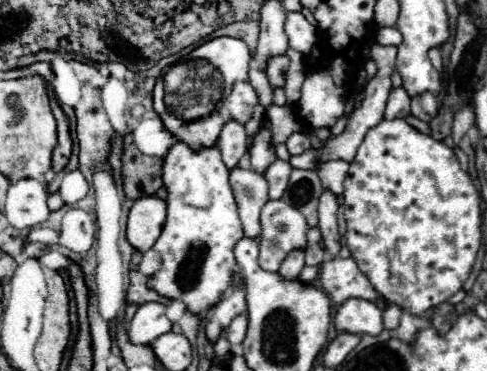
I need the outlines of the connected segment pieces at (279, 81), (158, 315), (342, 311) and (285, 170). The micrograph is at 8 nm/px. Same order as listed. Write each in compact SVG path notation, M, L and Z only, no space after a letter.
M275 55L267 59L267 77L273 87L283 87L285 85L285 71L289 67L289 57L287 55Z
M143 303L129 323L131 343L151 345L157 337L169 333L173 323L167 319L165 311L167 307L163 303Z
M347 299L335 315L337 331L359 335L379 335L383 331L383 311L375 301Z
M277 159L265 173L267 181L269 181L269 199L281 199L281 195L287 189L289 183L289 175L291 175L291 163L289 161L281 161Z

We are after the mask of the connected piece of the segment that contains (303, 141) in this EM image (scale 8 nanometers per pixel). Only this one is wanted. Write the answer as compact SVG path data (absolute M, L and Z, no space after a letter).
M293 133L289 139L287 139L287 149L291 155L301 155L305 153L307 149L311 147L311 141L305 133Z

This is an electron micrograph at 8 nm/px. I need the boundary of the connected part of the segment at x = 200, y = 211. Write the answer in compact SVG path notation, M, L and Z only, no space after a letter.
M177 141L165 155L163 183L169 191L167 221L163 225L161 237L153 245L161 253L163 263L161 269L149 279L149 287L153 287L157 293L165 297L181 299L187 305L187 309L193 313L205 313L221 299L223 291L231 285L233 265L235 265L233 247L239 239L243 239L243 225L237 215L237 205L229 187L229 169L225 167L221 153L215 145L191 149L187 143Z

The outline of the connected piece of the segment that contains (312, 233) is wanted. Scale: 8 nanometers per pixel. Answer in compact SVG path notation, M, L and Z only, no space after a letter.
M317 227L315 229L309 229L309 233L307 233L307 249L305 251L305 263L308 266L320 266L324 260L326 253L321 246L321 237L319 237L321 233L317 231Z

